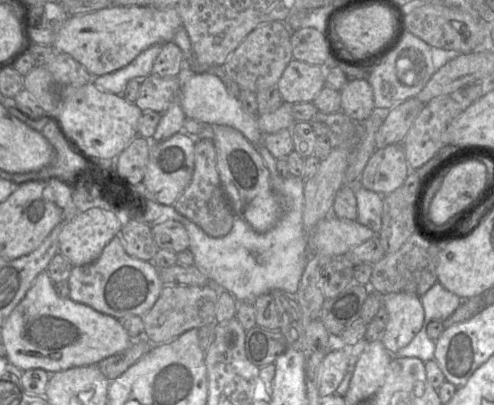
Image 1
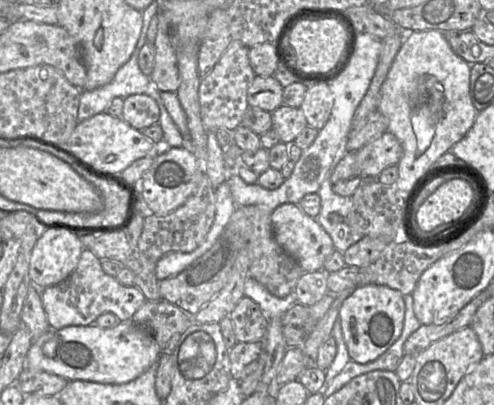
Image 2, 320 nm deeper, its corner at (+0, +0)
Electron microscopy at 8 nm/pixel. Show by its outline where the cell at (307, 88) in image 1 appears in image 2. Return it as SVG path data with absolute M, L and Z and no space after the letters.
M256 76L247 91L248 105L271 113L282 106L283 89L273 77Z

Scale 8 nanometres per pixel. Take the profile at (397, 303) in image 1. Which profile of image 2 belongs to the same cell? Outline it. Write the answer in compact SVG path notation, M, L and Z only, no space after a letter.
M377 284L357 287L339 310L339 321L351 360L367 364L379 358L400 337L404 318L404 296L398 290Z

